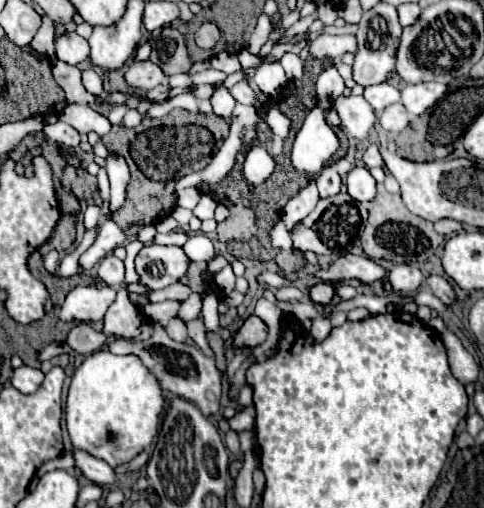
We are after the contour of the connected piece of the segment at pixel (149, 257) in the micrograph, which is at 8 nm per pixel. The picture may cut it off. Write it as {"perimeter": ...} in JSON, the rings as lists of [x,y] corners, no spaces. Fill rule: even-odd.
{"perimeter":[[[146,246],[136,256],[136,272],[140,274],[140,282],[146,284],[152,290],[160,290],[170,286],[172,282],[178,282],[184,272],[188,270],[188,256],[182,248],[176,246]],[[146,266],[158,266],[158,272],[146,270]],[[150,276],[150,280],[144,278]]]}

